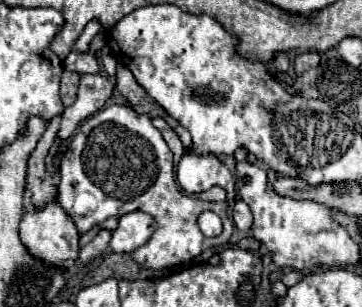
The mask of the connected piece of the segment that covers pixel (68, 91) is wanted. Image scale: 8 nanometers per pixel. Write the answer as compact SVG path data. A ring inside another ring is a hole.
M65 69L61 75L61 97L65 105L71 105L71 101L75 101L77 87L79 87L79 75Z

